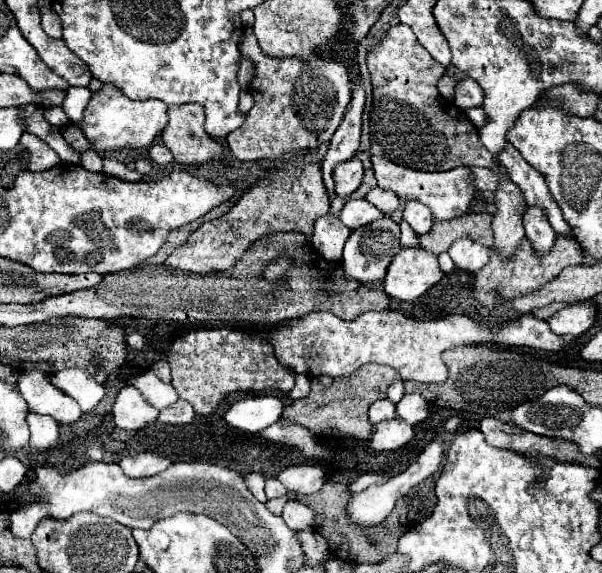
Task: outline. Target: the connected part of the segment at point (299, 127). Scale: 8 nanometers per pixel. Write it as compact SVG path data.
M251 28L243 32L239 50L255 62L257 78L249 86L255 104L245 124L227 136L231 154L237 160L283 160L297 150L315 150L323 142L329 142L351 102L345 66L321 56L311 56L311 60L263 56Z

